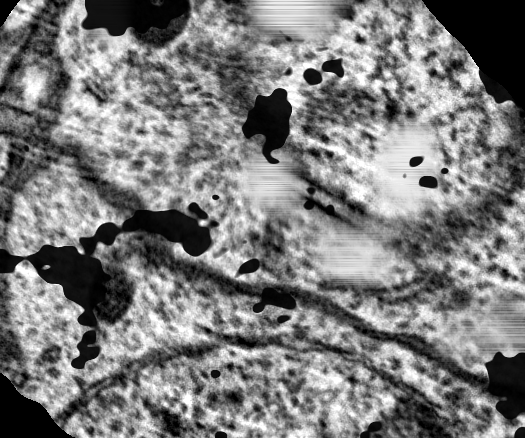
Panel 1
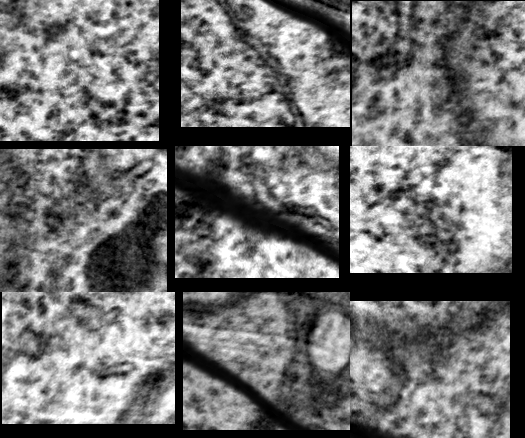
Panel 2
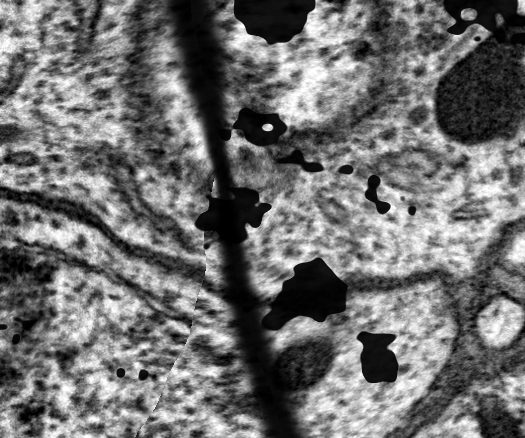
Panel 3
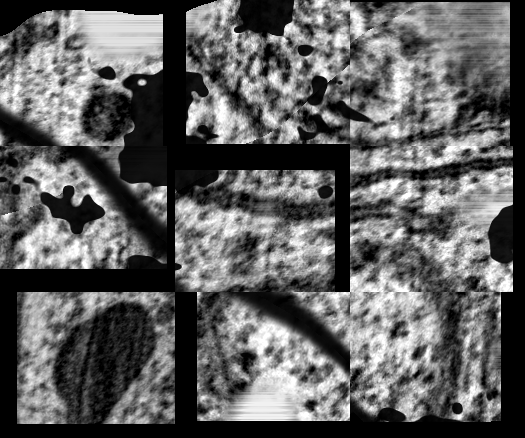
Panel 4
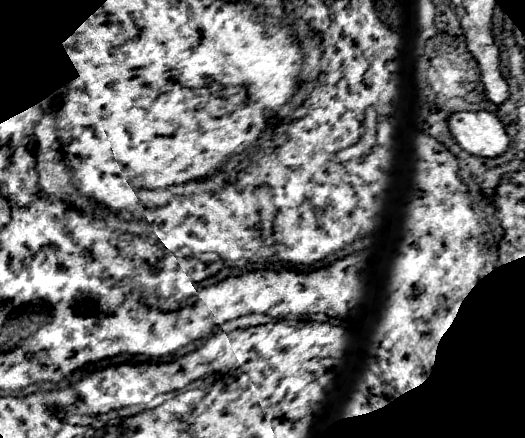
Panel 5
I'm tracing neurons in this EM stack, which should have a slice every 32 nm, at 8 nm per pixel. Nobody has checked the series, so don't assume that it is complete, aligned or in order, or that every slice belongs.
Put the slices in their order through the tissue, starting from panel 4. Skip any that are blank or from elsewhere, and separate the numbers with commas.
4, 3, 1, 2, 5

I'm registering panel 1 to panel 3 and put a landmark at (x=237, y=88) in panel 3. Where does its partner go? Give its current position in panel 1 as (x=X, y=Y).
(x=337, y=116)

